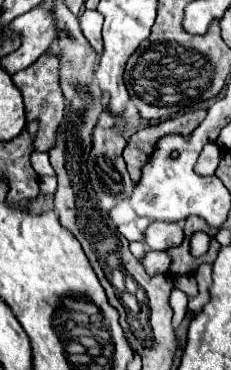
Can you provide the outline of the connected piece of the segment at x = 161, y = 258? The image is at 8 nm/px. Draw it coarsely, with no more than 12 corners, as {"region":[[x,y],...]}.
{"region":[[148,251],[142,259],[148,275],[168,273],[166,251]]}

